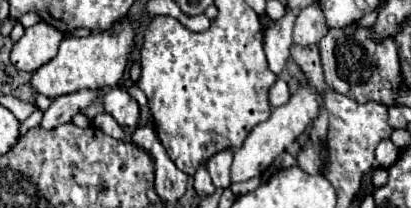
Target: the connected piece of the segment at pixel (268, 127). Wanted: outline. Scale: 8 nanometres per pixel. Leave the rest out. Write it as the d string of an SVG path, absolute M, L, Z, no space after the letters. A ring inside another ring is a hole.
M303 82L303 84L299 86L299 90L291 96L291 100L289 100L287 104L275 108L275 110L271 112L269 120L257 124L257 126L249 132L249 136L245 138L243 146L239 146L239 148L235 150L235 154L233 154L233 164L231 164L231 182L247 182L247 180L251 180L253 176L263 174L263 172L271 166L273 158L275 158L277 154L281 154L291 142L295 142L297 136L303 134L303 130L307 128L307 124L317 116L319 104L321 104L321 100L319 100L319 96L315 94L315 90L311 90L311 86L309 86L307 82Z

